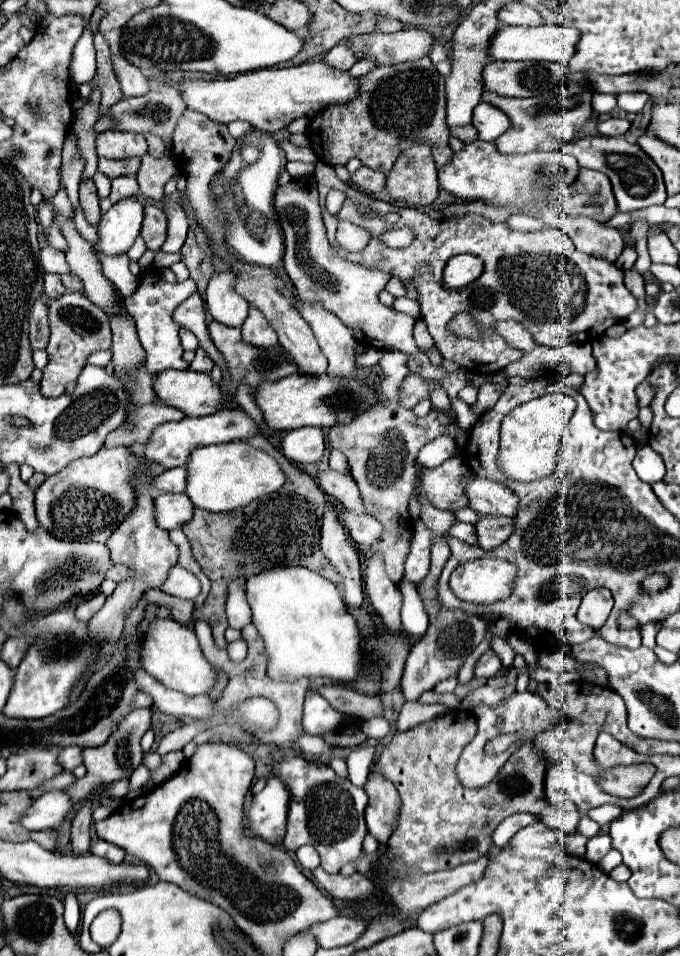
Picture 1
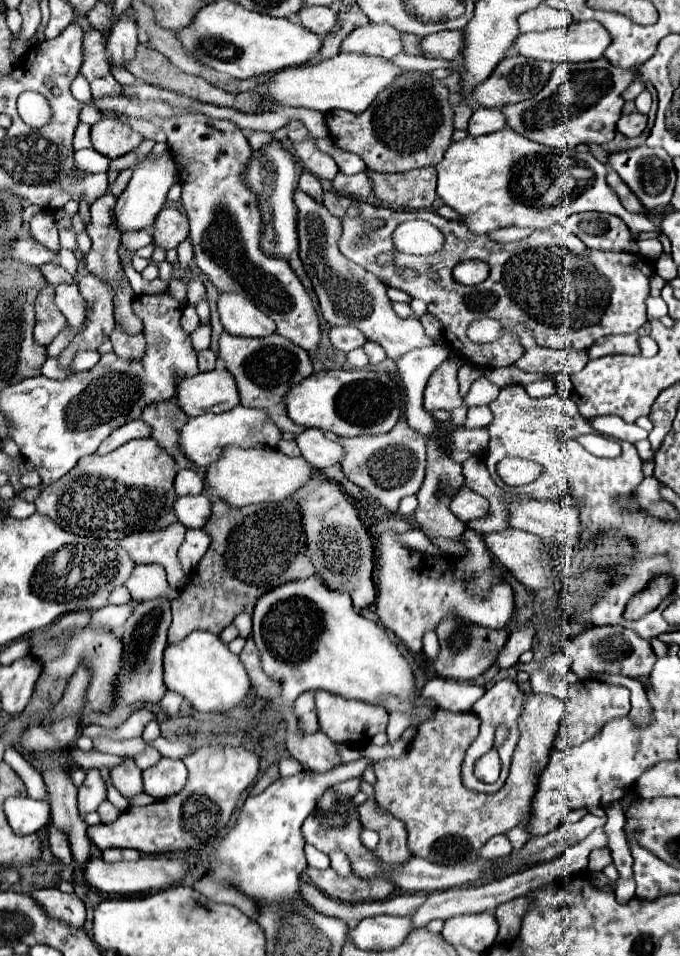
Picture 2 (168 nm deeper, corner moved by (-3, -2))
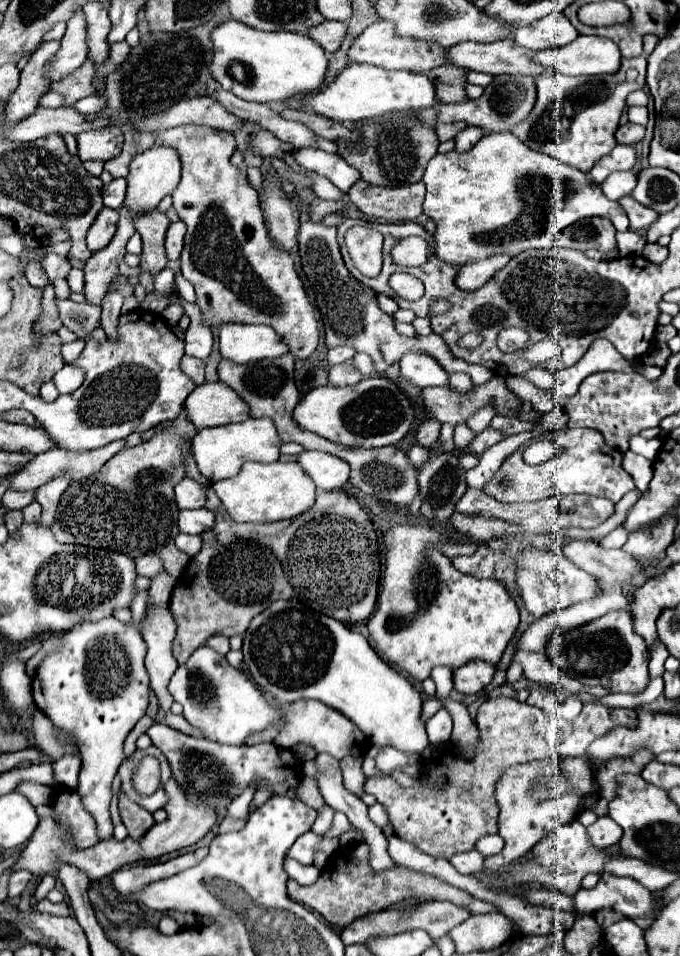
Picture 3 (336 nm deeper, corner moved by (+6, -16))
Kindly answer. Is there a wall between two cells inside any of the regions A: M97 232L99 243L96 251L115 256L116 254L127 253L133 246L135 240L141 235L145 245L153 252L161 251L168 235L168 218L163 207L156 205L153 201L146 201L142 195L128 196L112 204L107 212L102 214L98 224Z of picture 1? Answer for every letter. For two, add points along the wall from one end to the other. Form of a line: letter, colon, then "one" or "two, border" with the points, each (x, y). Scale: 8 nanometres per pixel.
A: two, border (146, 201), (143, 205), (140, 234)

